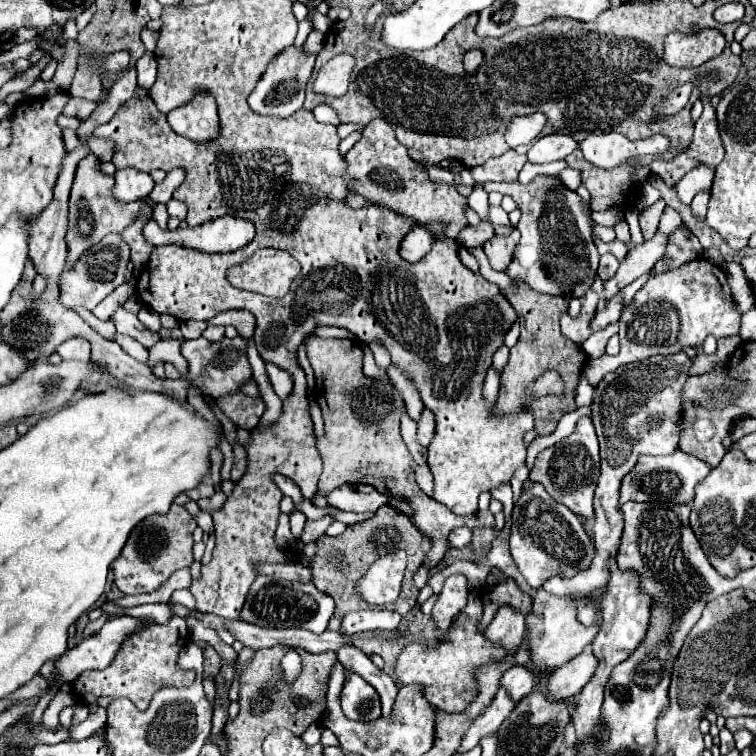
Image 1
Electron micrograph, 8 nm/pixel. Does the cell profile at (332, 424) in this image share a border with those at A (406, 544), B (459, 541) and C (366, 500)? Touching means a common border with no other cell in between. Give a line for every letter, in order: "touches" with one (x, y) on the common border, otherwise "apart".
A: touches (429, 540)
B: touches (459, 527)
C: touches (341, 485)

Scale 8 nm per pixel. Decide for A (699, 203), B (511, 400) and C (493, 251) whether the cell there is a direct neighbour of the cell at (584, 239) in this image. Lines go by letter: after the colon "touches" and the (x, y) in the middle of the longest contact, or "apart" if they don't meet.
A: apart
B: touches (538, 291)
C: touches (514, 248)

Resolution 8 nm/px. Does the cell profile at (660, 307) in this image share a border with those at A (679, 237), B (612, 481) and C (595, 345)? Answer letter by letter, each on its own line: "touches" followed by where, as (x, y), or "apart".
A: touches (677, 267)
B: touches (634, 361)
C: touches (596, 358)

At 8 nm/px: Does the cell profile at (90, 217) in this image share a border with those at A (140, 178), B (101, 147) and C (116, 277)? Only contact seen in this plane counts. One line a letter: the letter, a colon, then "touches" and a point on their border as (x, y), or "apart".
A: touches (119, 201)
B: touches (95, 156)
C: touches (92, 246)

